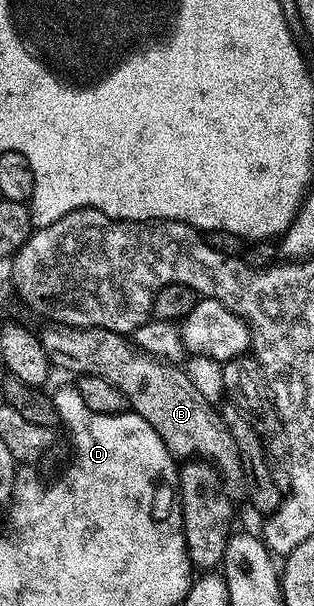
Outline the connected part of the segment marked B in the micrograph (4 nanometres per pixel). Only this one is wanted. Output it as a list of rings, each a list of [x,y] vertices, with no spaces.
[[[56,324],[42,334],[44,350],[53,367],[73,370],[73,375],[89,374],[110,380],[122,396],[126,396],[131,413],[142,416],[162,440],[176,460],[203,460],[218,471],[220,481],[229,495],[245,489],[244,469],[238,456],[238,444],[224,426],[223,417],[212,411],[204,394],[192,383],[192,378],[179,365],[163,362],[139,350],[131,337],[102,328]]]

